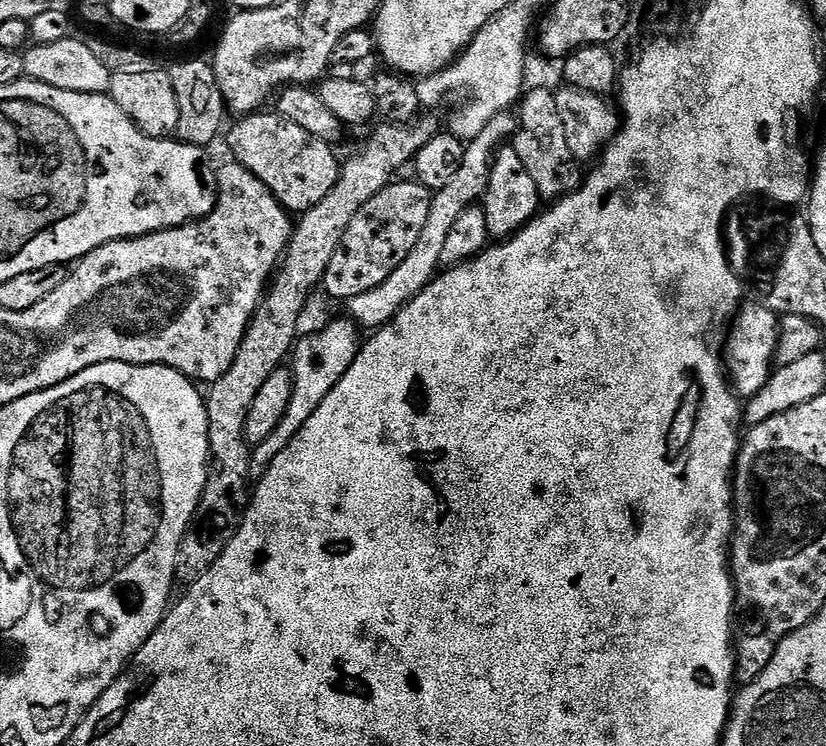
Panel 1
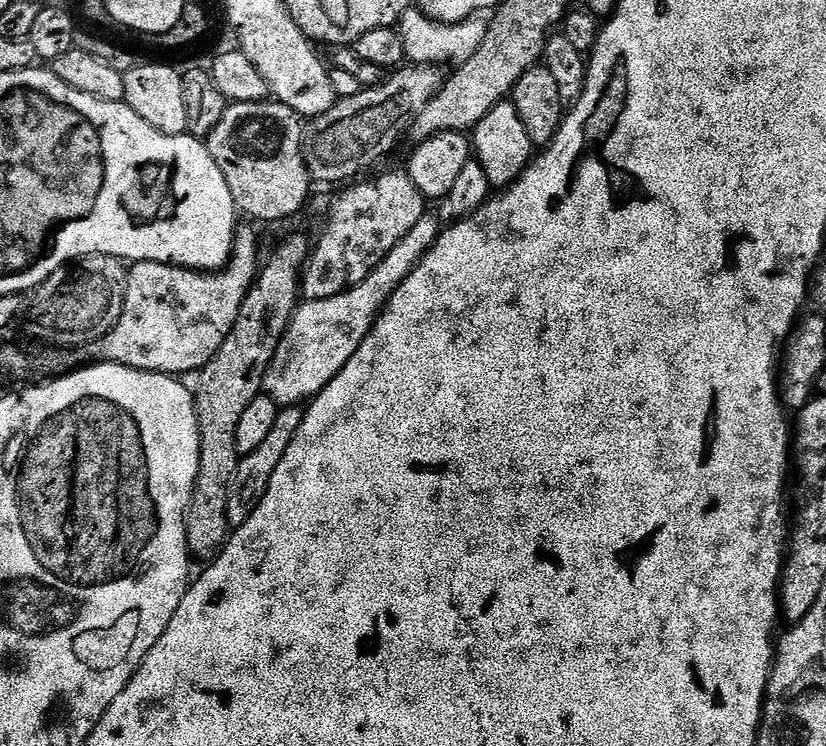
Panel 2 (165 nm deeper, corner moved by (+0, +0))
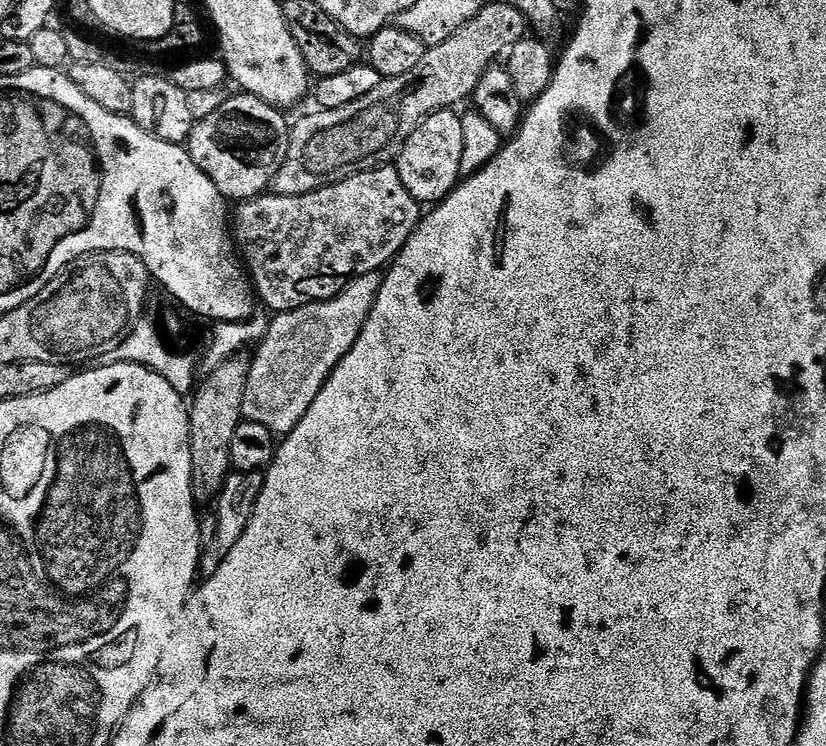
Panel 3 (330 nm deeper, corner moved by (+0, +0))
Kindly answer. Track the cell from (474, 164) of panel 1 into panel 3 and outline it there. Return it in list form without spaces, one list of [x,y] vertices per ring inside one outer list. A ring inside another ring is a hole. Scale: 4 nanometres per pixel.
[[[380,272],[354,278],[341,292],[329,300],[314,300],[311,304],[281,312],[271,317],[263,340],[251,357],[250,374],[246,378],[246,394],[242,394],[243,419],[266,426],[283,438],[302,422],[306,410],[318,398],[330,374],[350,354],[362,326],[378,298],[382,276]]]

